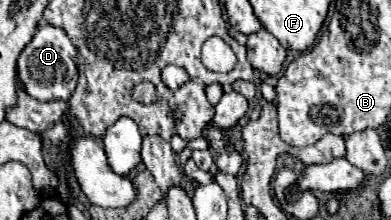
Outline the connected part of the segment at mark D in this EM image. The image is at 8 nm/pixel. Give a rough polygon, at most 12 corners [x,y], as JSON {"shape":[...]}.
{"shape":[[40,27],[18,57],[34,99],[68,101],[76,47],[62,27]]}

